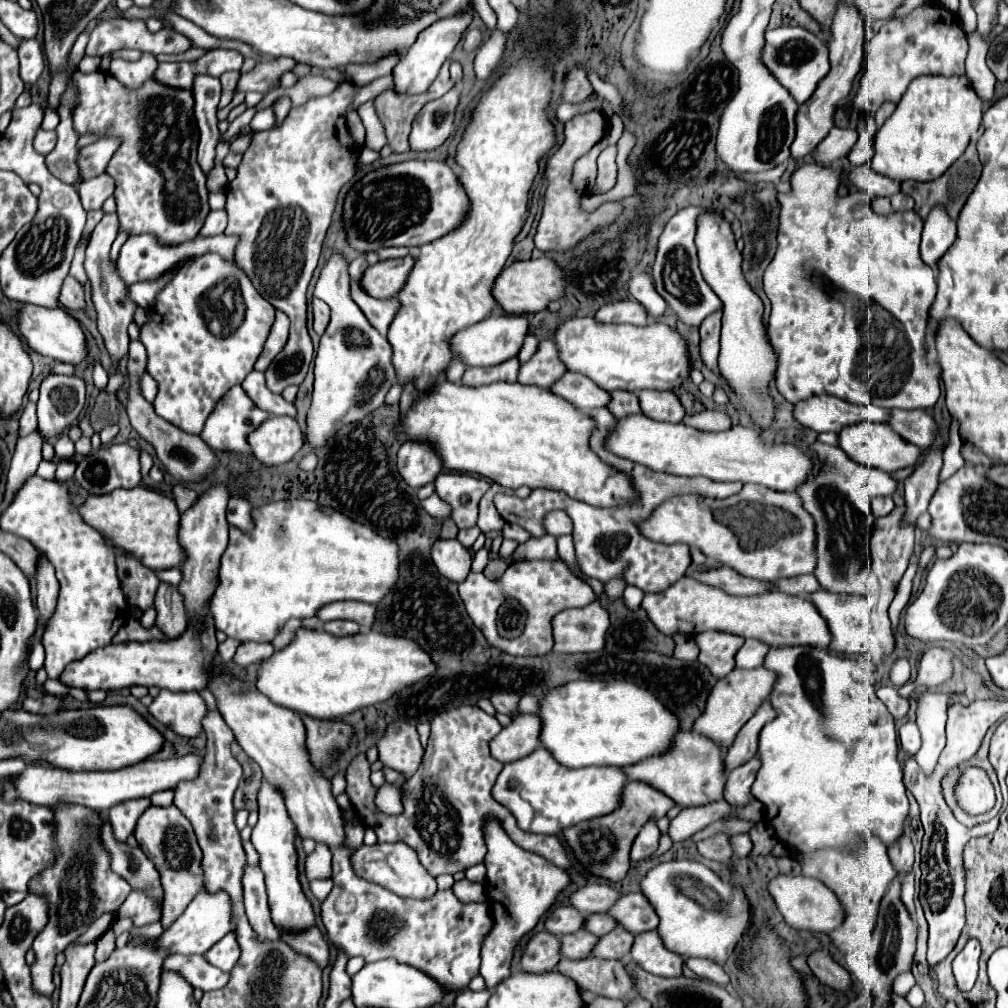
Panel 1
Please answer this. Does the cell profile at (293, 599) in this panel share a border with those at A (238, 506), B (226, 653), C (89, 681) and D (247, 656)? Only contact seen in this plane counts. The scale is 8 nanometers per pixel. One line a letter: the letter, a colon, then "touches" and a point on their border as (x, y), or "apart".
A: touches (243, 529)
B: touches (235, 637)
C: touches (213, 624)
D: touches (257, 642)

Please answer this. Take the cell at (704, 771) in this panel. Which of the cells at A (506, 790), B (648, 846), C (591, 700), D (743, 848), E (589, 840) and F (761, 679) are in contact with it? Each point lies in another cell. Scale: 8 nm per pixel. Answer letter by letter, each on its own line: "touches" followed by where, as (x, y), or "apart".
A: touches (624, 774)
B: apart
C: touches (653, 754)
D: apart
E: touches (655, 788)
F: touches (708, 738)

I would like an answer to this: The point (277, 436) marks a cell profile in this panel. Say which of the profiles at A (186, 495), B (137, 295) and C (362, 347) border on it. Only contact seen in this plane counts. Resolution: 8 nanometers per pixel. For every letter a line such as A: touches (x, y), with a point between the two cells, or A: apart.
A: apart
B: apart
C: touches (304, 441)

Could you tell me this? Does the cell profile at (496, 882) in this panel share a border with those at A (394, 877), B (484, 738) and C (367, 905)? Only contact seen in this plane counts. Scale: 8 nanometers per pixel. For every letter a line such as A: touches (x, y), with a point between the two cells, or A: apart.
A: apart
B: touches (524, 848)
C: touches (486, 936)

